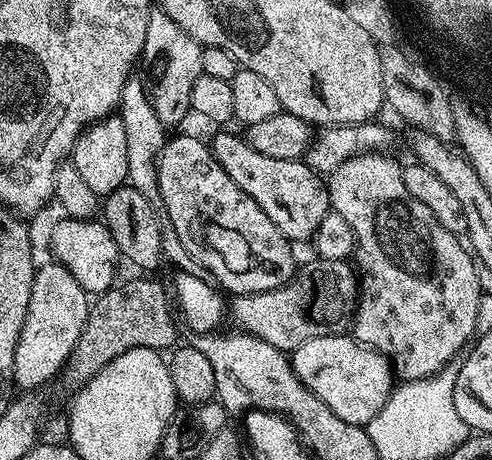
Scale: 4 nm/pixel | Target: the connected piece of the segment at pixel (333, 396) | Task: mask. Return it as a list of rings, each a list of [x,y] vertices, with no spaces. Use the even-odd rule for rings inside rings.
[[[346,333],[339,335],[323,335],[311,338],[291,352],[292,371],[302,381],[303,385],[324,405],[333,410],[342,421],[347,421],[359,427],[366,427],[382,409],[394,390],[394,369],[384,355],[378,354],[370,347],[362,346],[353,336]]]

